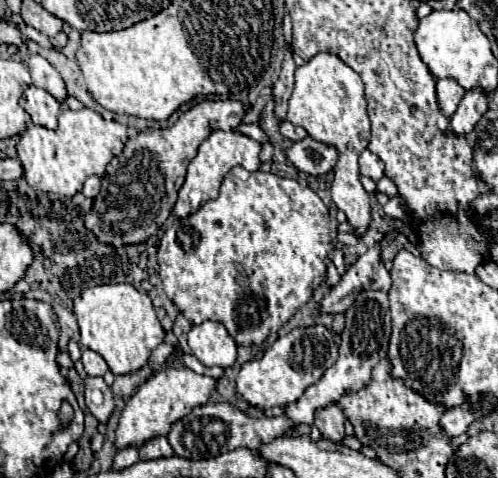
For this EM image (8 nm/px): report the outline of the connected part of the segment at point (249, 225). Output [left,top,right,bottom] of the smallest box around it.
[157,166,333,346]

